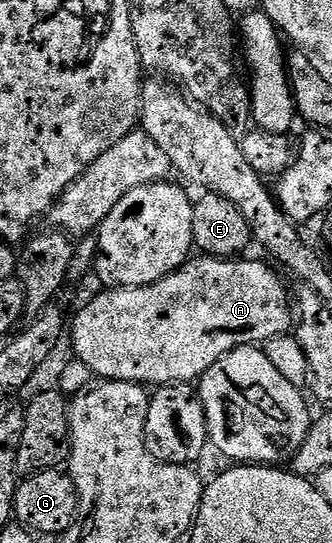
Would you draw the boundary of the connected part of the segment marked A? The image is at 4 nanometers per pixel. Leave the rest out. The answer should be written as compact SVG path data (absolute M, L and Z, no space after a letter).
M194 256L187 261L185 266L175 270L166 278L152 283L151 286L128 286L125 288L106 288L98 294L74 318L74 350L73 352L84 364L88 366L99 379L113 380L115 382L136 382L149 384L151 387L169 386L172 382L189 382L201 379L202 375L216 364L228 352L237 346L247 344L266 344L269 338L285 335L286 329L292 326L292 298L286 295L286 286L282 278L273 270L273 265L265 266L262 262L238 262L242 260L227 260L224 258L211 258L209 256Z

